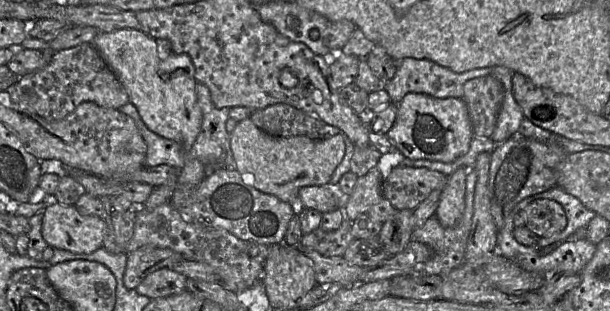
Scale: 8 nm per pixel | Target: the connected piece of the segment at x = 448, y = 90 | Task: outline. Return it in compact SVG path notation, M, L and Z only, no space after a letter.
M404 58L397 61L397 71L387 82L382 82L382 87L388 92L390 101L399 104L407 93L421 93L435 98L463 98L463 85L472 79L483 76L494 76L494 67L484 67L455 73L428 59Z

